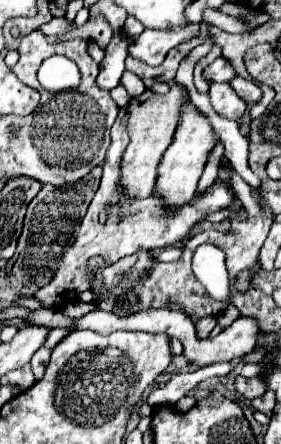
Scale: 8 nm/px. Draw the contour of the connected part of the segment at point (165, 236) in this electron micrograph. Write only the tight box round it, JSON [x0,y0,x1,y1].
[35,109,235,309]

